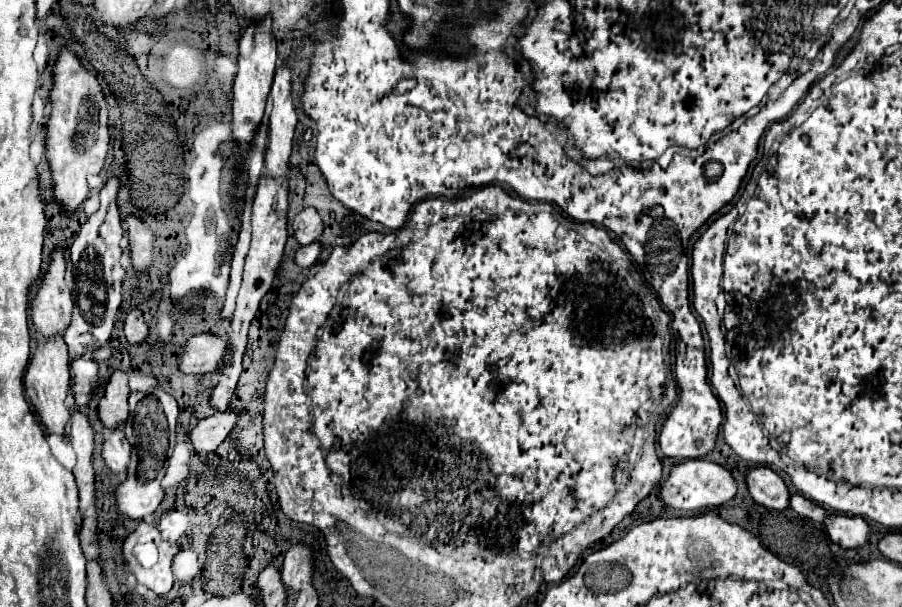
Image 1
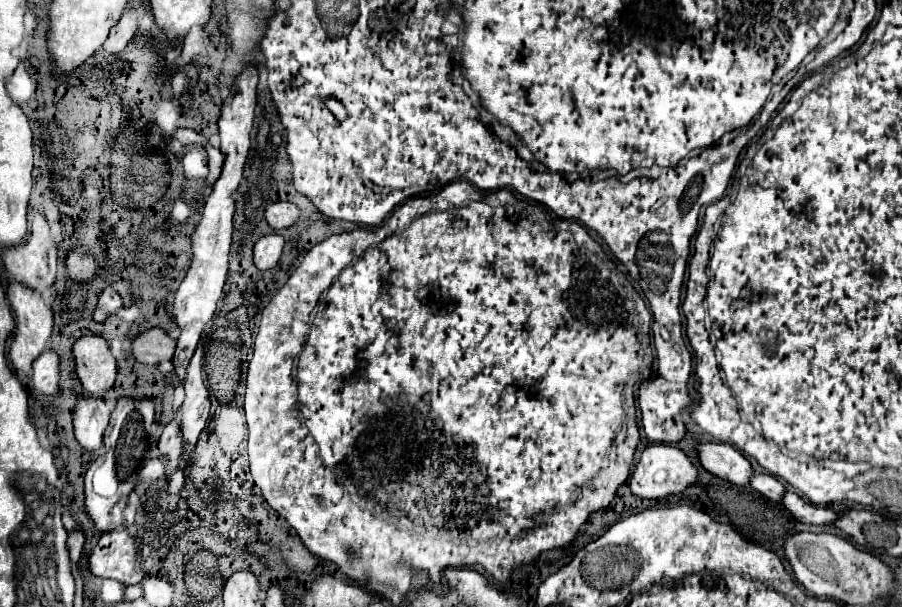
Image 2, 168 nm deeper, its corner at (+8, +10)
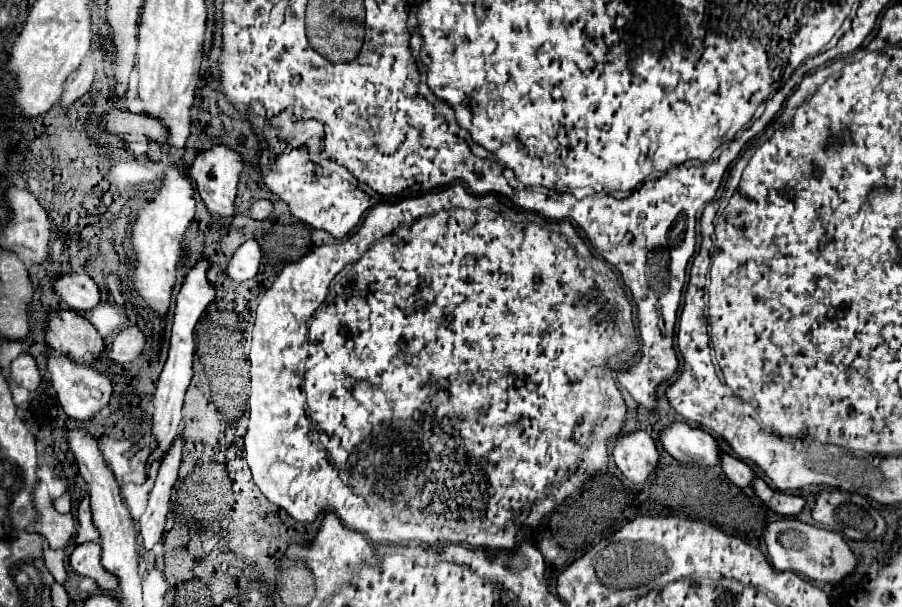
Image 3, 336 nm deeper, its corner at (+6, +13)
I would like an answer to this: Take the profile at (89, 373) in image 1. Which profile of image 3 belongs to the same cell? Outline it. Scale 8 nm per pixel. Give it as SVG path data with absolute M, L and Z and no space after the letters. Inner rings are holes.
M23 353L19 355L13 363L11 363L11 379L17 381L17 385L29 389L29 391L35 391L41 383L41 377L39 377L39 369L37 369L37 363L33 361L31 355Z

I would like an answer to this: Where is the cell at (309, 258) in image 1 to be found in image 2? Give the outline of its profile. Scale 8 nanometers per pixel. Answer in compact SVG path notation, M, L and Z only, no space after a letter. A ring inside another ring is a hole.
M271 234L271 236L259 238L255 248L253 248L253 258L255 258L257 268L259 270L275 268L279 264L283 248L285 248L285 238L279 236L279 234Z

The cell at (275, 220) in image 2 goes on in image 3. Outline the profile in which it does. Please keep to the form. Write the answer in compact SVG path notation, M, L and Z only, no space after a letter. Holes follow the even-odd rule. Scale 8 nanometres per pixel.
M259 199L259 201L255 201L255 203L249 207L249 217L251 217L251 219L265 219L265 217L269 217L271 207L273 207L271 201Z

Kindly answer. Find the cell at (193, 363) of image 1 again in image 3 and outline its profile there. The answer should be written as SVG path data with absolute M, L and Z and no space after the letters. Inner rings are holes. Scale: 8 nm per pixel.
M125 327L121 329L105 349L105 357L113 363L131 363L135 361L145 345L145 335L137 327Z

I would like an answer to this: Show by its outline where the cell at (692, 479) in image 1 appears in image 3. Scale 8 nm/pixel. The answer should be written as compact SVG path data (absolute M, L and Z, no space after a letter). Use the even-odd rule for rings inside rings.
M645 431L615 437L611 455L621 473L633 483L645 483L659 461L655 441Z

